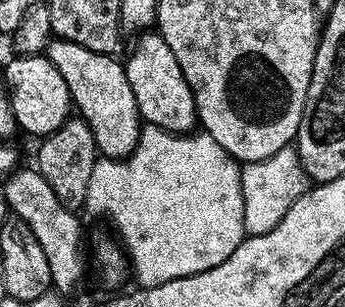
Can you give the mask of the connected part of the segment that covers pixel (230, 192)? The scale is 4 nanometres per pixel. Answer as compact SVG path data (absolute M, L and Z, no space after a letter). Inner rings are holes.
M147 124L140 131L137 146L125 159L96 159L85 208L104 212L111 219L110 227L129 257L129 268L139 288L156 288L182 276L209 270L225 262L245 238L240 161L234 160L202 130L180 134Z

